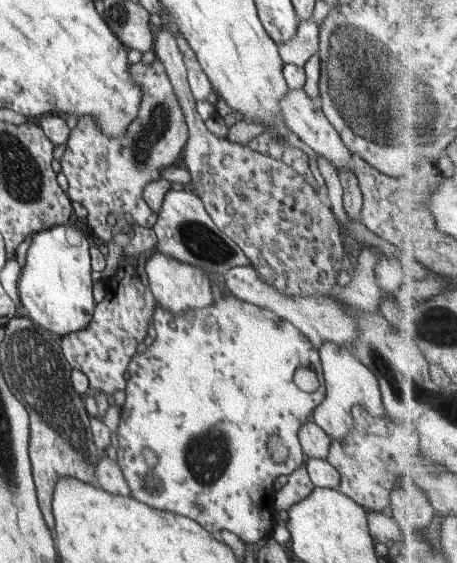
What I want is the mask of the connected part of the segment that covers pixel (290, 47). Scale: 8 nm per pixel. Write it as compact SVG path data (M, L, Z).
M315 19L299 20L296 35L289 42L277 42L284 63L303 67L319 50L319 26Z

